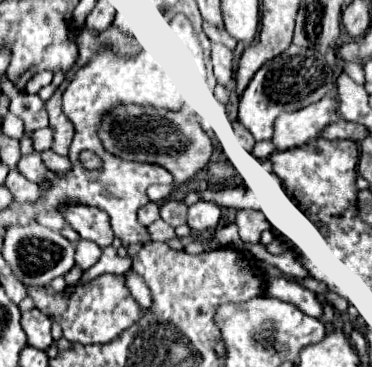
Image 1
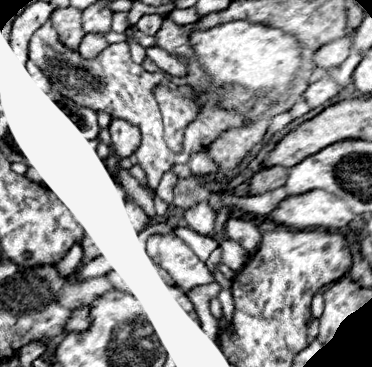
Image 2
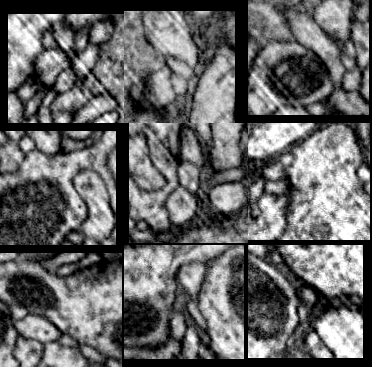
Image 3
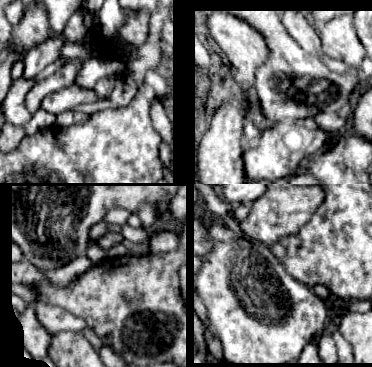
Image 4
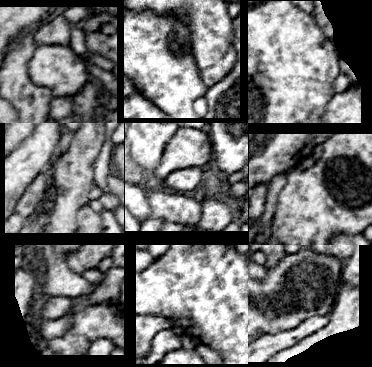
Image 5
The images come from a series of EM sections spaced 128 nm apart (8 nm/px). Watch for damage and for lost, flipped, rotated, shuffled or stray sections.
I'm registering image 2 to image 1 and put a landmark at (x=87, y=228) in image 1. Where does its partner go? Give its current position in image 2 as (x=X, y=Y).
(x=116, y=130)

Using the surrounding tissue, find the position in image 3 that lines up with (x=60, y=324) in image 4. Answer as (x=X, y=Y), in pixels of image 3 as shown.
(x=45, y=330)

